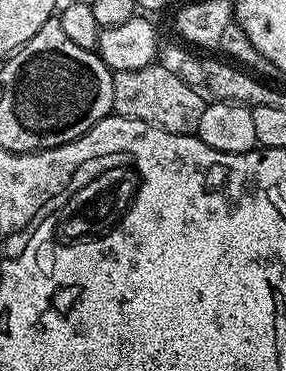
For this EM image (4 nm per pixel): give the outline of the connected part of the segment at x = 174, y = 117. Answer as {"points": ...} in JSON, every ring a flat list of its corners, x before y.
{"points":[[158,65,114,72,113,111,128,121,148,123,178,135,196,134,201,125,201,113,205,100,195,92,177,73]]}

